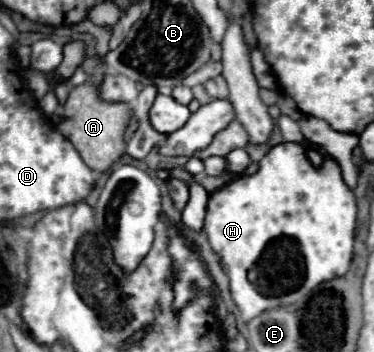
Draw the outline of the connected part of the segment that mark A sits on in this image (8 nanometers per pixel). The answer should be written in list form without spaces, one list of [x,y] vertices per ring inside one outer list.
[[[83,83],[79,87],[73,87],[67,103],[61,111],[61,121],[55,125],[55,129],[67,137],[85,165],[93,171],[107,171],[125,151],[123,133],[129,123],[129,109],[127,103],[105,103],[97,97],[97,89],[93,89],[93,83]]]

